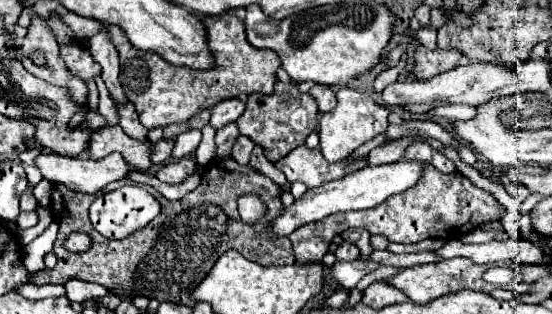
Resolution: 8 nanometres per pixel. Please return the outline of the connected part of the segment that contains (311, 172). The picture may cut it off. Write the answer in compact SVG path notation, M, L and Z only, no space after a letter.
M300 146L292 150L286 158L280 158L276 166L286 174L288 182L302 182L310 189L330 180L338 180L346 172L364 168L366 160L356 160L356 162L342 160L336 164L328 164L326 158L322 158L320 150L310 150L306 146Z

